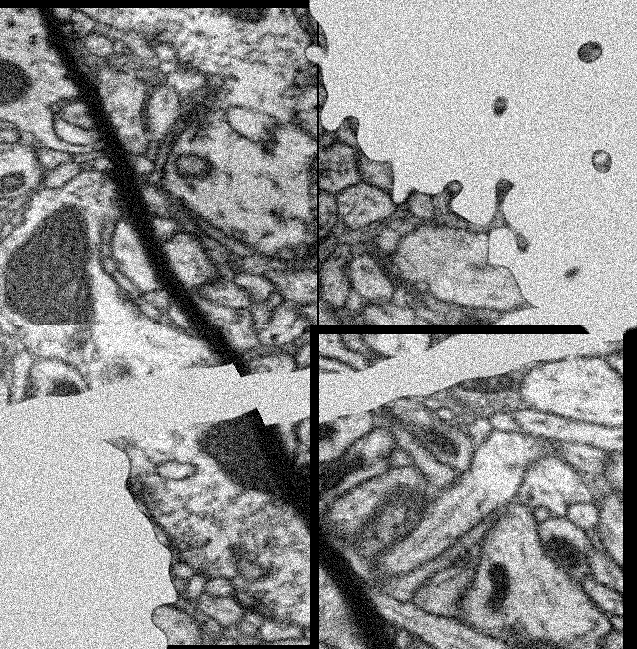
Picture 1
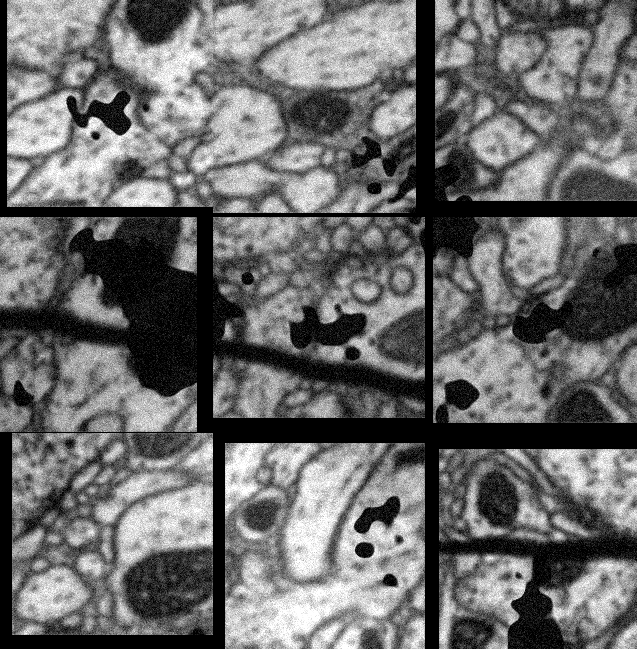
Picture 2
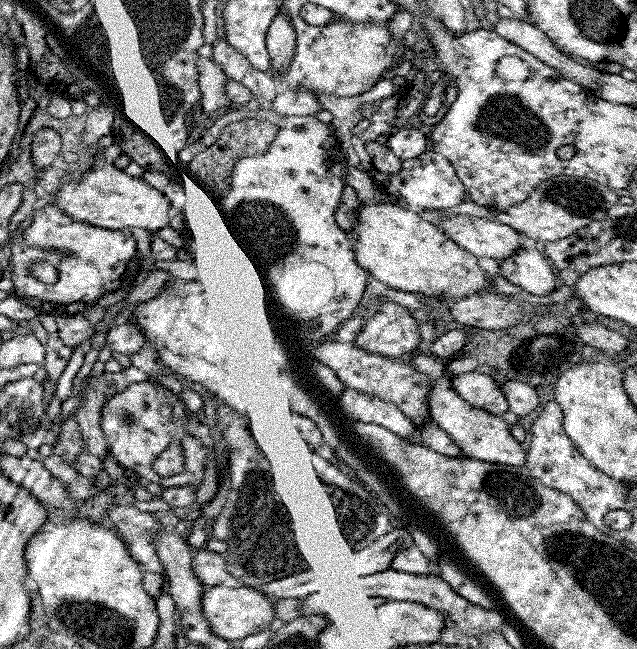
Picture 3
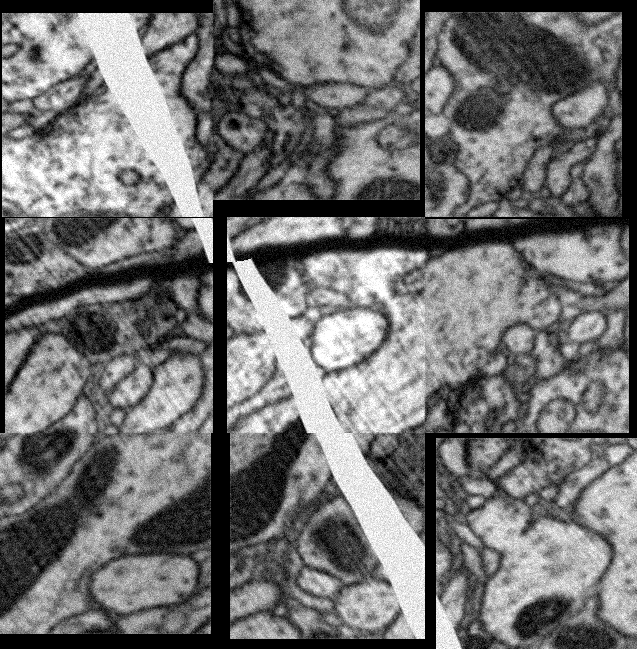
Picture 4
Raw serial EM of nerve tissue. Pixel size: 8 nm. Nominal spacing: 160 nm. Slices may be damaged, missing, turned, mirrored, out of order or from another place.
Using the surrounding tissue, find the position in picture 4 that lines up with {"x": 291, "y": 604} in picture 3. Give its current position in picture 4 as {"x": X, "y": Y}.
{"x": 341, "y": 602}

